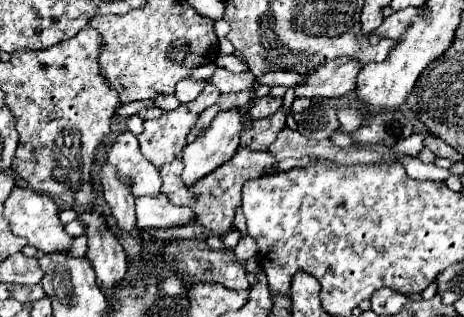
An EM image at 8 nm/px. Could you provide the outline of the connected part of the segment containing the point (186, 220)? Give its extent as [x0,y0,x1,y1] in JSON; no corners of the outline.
[136,194,196,228]

